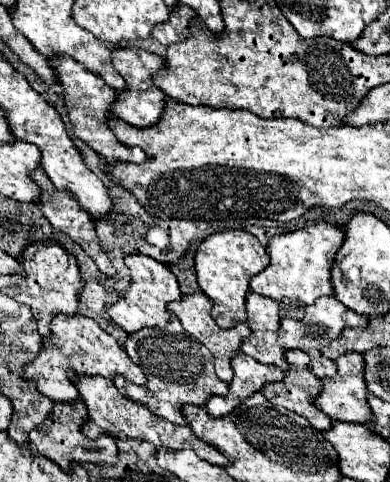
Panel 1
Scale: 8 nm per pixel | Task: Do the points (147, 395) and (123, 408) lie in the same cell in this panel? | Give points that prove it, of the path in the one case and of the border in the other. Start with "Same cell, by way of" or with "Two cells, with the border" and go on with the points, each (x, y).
Two cells, with the border (117, 385), (117, 388), (124, 397), (136, 401), (136, 403), (141, 403), (154, 415), (167, 419), (176, 425), (187, 425)

